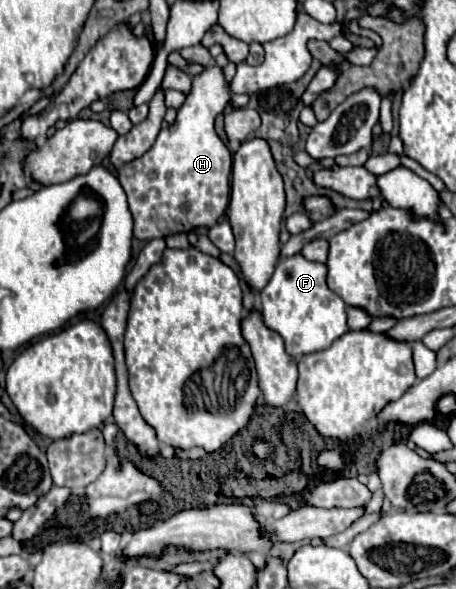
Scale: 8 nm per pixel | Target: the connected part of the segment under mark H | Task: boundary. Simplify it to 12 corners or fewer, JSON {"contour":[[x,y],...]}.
{"contour":[[192,78],[176,122],[116,176],[138,240],[212,228],[232,154],[214,130],[232,90]]}

